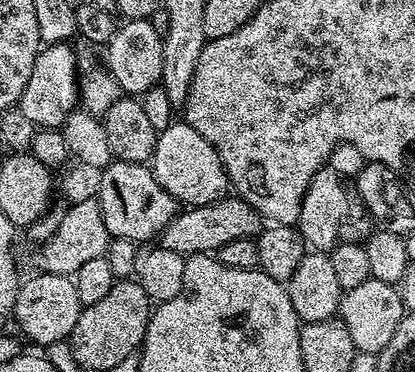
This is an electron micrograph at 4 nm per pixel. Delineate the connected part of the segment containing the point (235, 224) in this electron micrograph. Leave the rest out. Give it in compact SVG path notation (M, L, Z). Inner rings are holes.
M232 194L227 198L207 204L206 206L185 207L177 211L176 217L166 226L158 237L159 247L166 250L174 250L185 258L197 256L203 252L209 254L219 253L226 242L234 242L238 238L253 239L260 234L262 218L246 201L239 196Z

